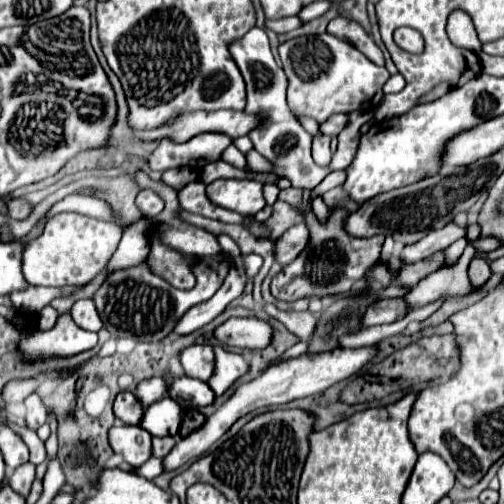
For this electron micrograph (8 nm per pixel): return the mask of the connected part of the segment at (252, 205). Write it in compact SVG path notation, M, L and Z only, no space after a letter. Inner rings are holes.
M217 179L207 185L207 197L215 205L241 215L257 213L265 207L263 185L253 179Z

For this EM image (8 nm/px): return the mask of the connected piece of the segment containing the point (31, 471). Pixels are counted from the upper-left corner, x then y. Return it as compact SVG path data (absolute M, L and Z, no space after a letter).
M25 463L25 465L19 465L9 475L9 485L13 485L13 489L19 491L21 495L29 495L33 479L35 479L35 465L33 463Z

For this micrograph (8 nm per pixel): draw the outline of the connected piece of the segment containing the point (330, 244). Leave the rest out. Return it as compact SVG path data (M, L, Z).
M313 211L305 213L305 223L311 229L311 241L309 247L299 253L299 257L285 265L283 271L279 271L271 281L271 293L275 299L283 301L295 301L299 297L331 297L335 293L349 291L357 281L363 279L369 265L373 265L383 247L383 235L375 235L369 239L357 239L345 233L341 221L333 221L327 227L321 227L317 231L317 219Z

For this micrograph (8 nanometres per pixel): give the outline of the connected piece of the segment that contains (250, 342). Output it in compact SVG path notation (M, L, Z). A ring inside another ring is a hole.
M231 317L213 331L215 339L229 347L263 349L269 345L273 329L257 317Z

